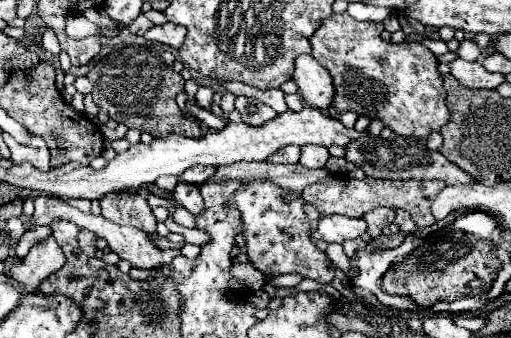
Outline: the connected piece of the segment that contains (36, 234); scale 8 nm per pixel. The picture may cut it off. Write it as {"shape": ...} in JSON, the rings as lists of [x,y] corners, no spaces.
{"shape":[[[37,226],[37,228],[29,230],[29,232],[25,232],[25,234],[19,238],[17,256],[19,256],[19,258],[27,256],[27,252],[31,250],[31,246],[35,246],[35,244],[43,242],[43,240],[45,240],[45,238],[49,238],[49,236],[51,236],[51,228],[49,228],[49,226]]]}

